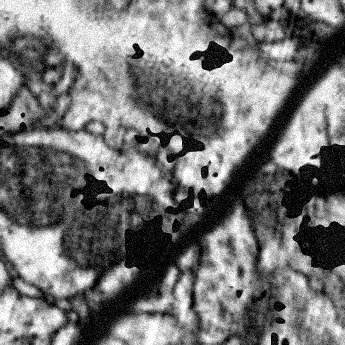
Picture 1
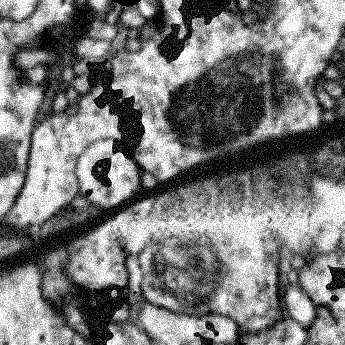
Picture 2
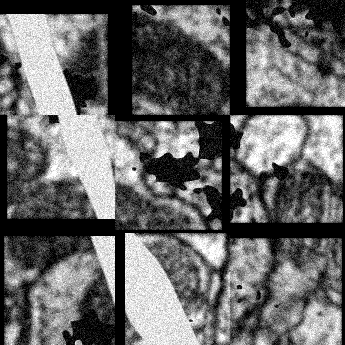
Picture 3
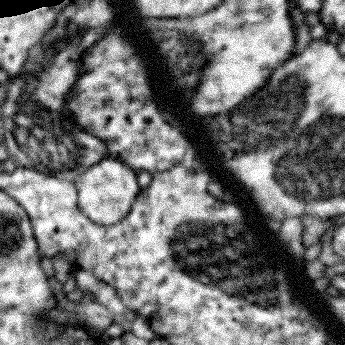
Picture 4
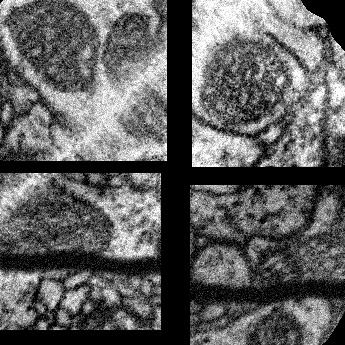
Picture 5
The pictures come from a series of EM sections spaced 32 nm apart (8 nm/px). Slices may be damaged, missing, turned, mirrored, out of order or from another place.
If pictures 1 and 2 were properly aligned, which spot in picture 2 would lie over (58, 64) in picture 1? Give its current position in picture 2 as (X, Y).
(325, 77)

